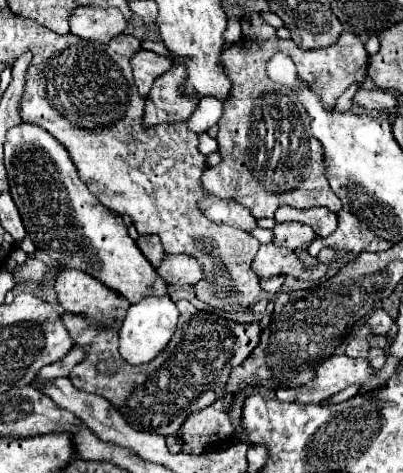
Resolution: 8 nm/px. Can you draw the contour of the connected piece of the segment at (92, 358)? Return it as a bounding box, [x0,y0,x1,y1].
[62,301,261,435]

